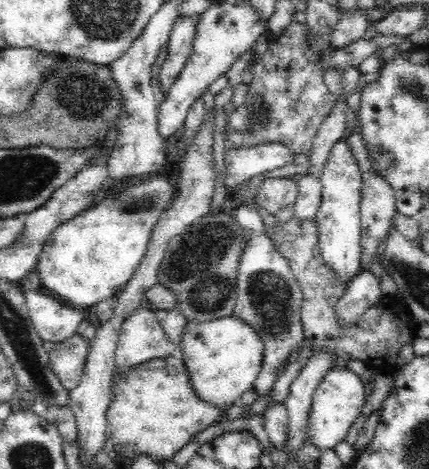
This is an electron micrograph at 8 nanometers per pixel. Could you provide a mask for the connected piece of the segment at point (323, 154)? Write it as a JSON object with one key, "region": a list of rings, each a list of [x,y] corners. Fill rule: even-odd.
{"region":[[[346,100],[337,101],[335,109],[323,122],[322,128],[318,130],[313,147],[308,153],[304,176],[319,179],[334,143],[345,137],[346,112],[344,109],[346,108],[344,105],[346,105]]]}

